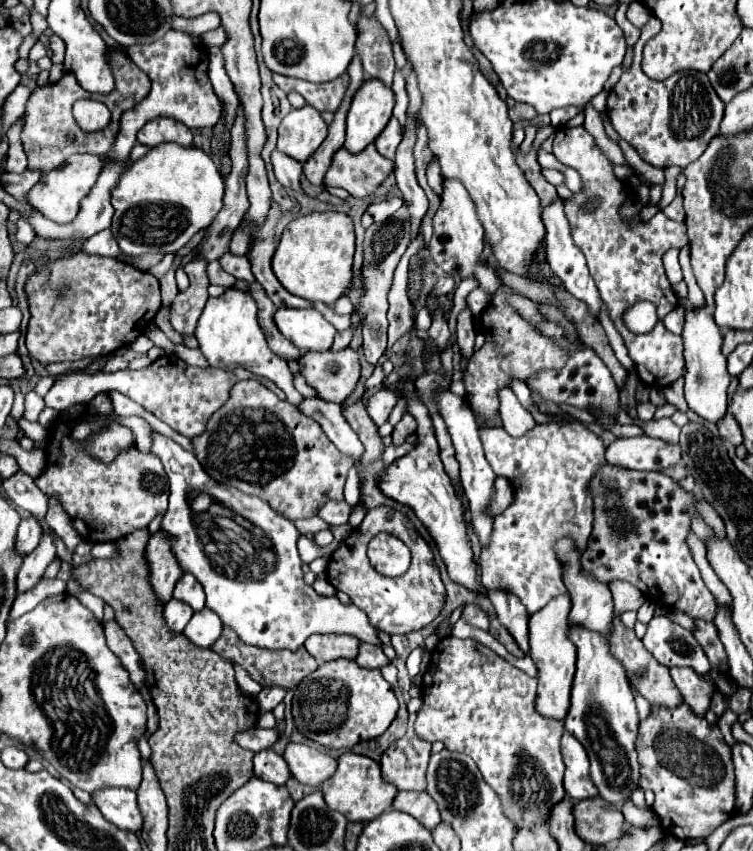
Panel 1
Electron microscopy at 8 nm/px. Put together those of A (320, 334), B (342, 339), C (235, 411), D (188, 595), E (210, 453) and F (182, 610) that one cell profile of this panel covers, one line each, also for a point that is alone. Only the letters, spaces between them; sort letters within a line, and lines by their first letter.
A
B
C E
D
F

